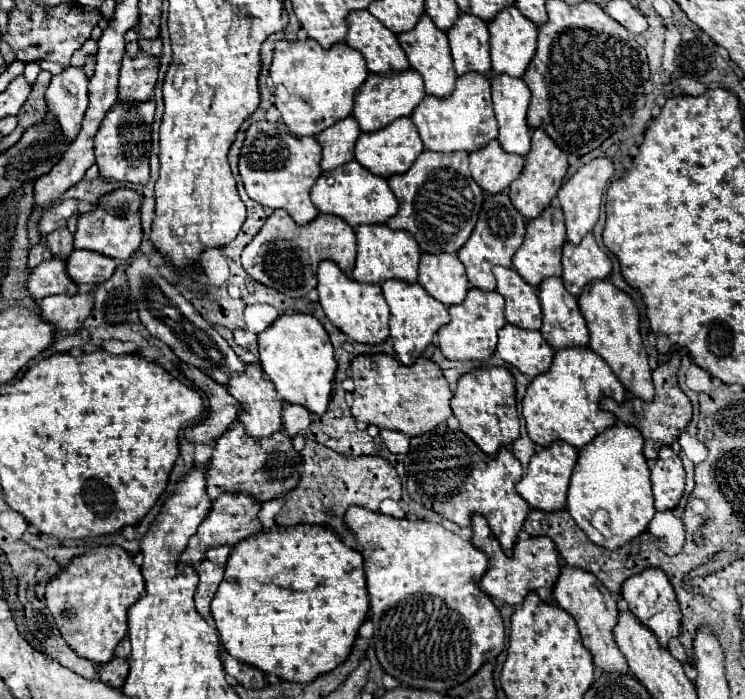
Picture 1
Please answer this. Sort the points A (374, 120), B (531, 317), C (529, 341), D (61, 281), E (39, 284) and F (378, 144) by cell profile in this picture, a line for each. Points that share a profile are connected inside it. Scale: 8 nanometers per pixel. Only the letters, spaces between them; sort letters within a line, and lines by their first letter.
A
B
C
D E
F

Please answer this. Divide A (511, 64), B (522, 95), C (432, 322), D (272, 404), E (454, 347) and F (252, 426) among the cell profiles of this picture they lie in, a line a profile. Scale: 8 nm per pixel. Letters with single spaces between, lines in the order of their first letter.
A
B
C
D F
E

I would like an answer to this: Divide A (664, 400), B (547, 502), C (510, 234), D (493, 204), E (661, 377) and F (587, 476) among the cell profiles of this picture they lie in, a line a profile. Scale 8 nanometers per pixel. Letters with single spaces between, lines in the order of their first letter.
A E
B
C D
F

